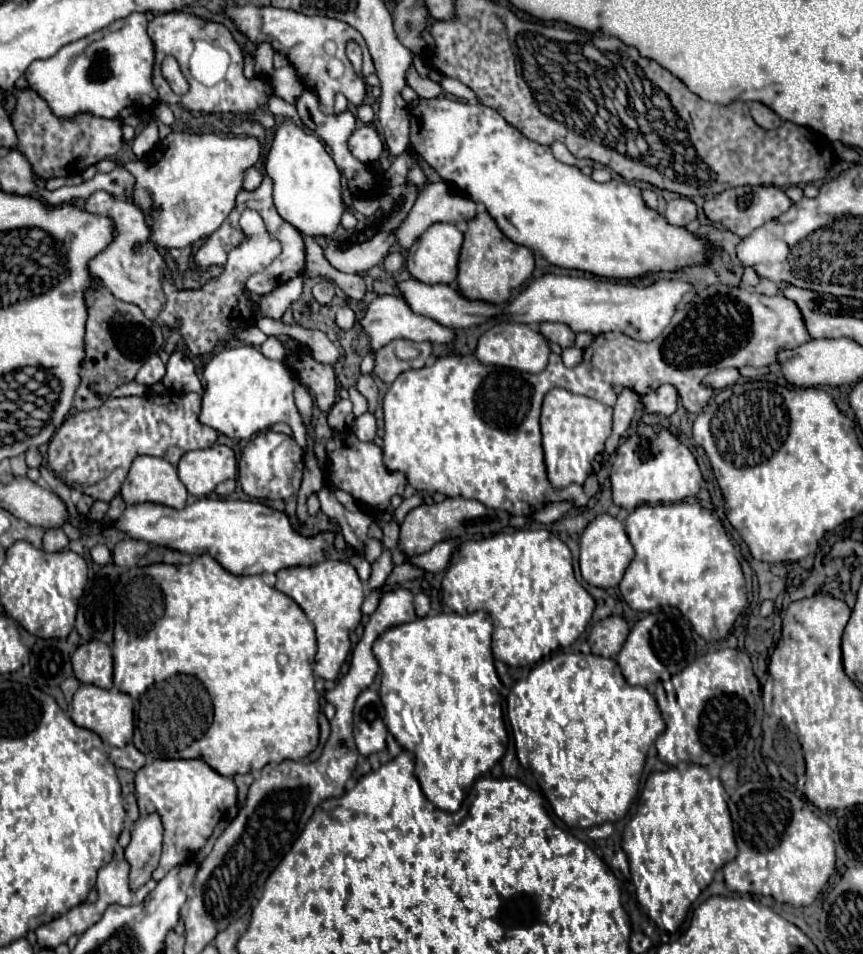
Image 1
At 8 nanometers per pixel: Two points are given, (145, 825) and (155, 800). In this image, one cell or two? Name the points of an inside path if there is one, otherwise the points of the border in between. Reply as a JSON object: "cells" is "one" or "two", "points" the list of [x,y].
{"cells":"two","points":[[139,815],[159,814],[163,824],[161,860],[158,868],[153,873],[153,878]]}

